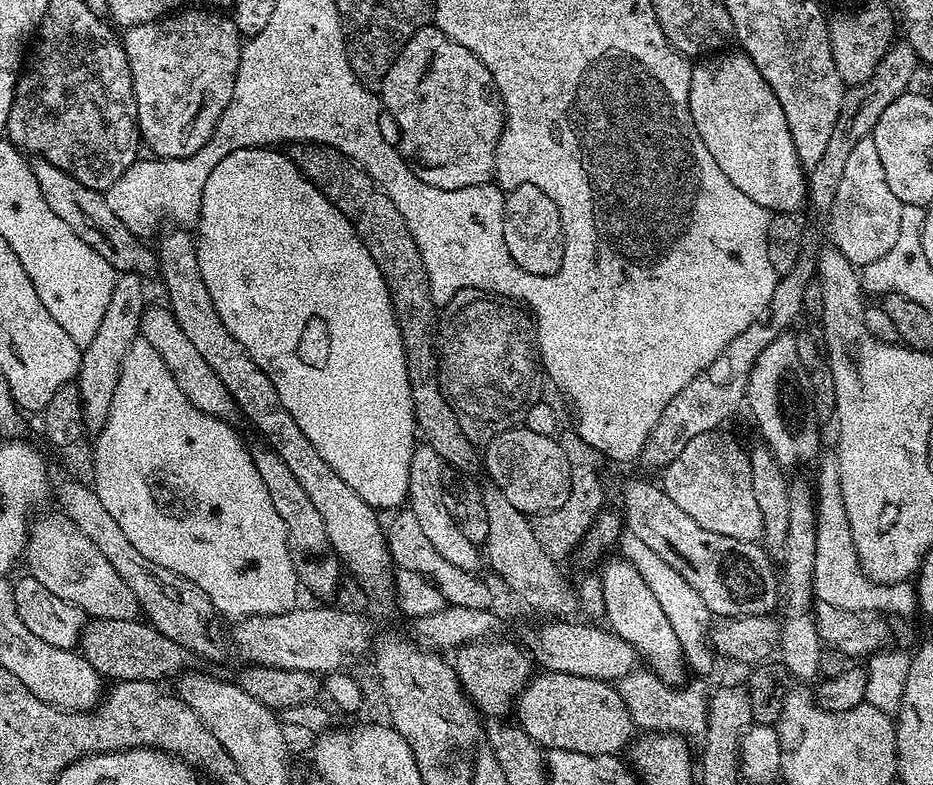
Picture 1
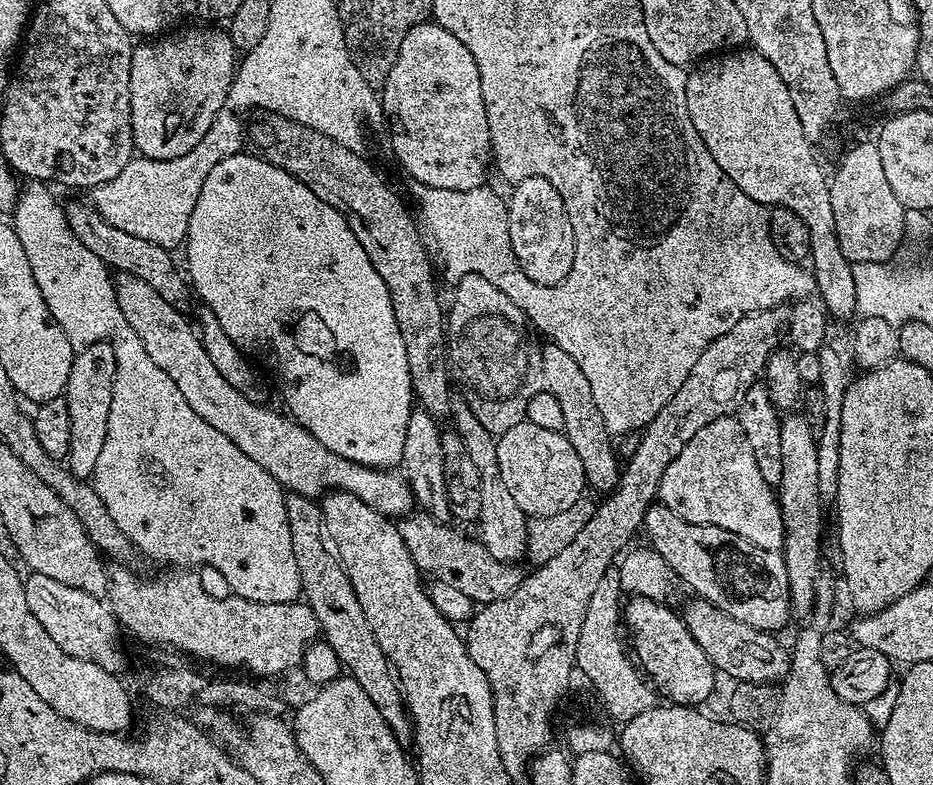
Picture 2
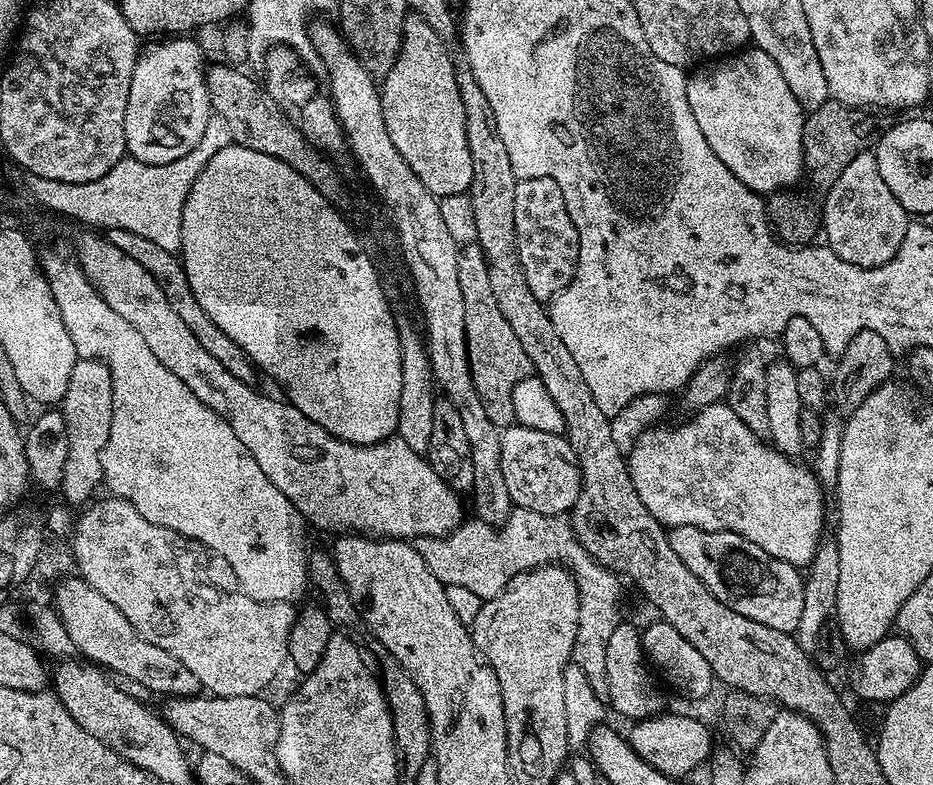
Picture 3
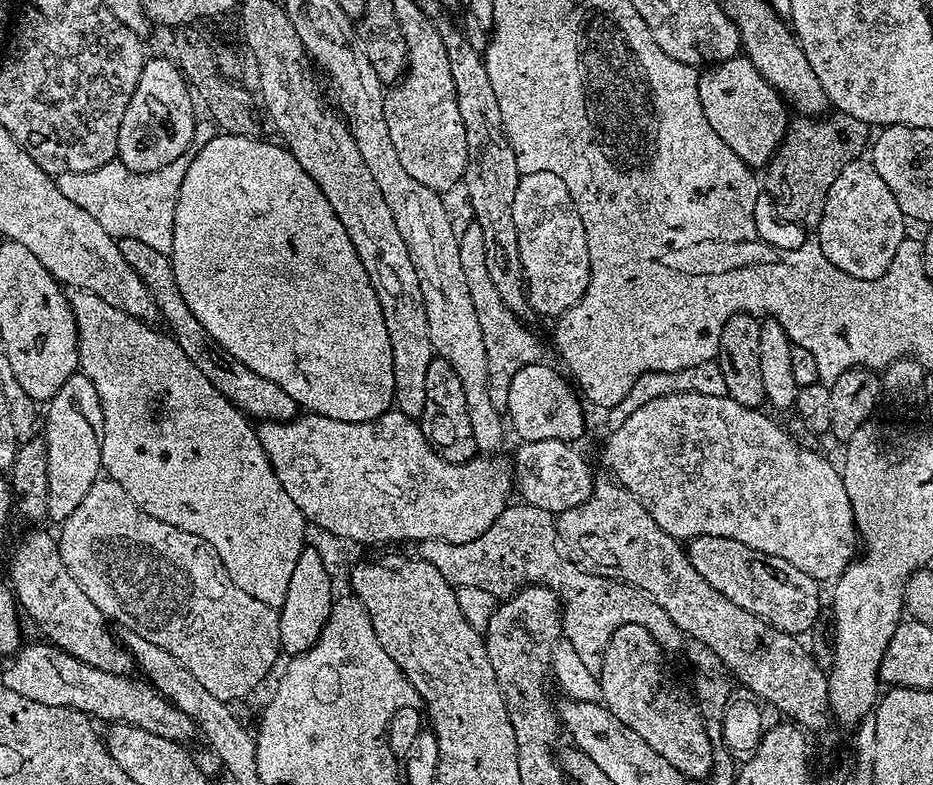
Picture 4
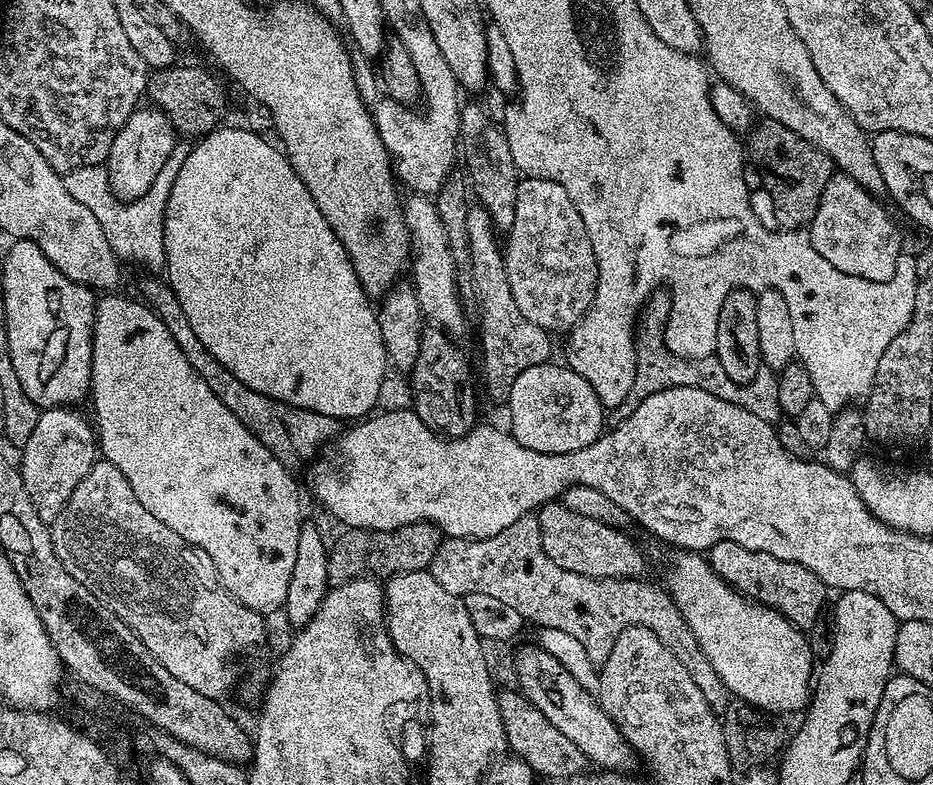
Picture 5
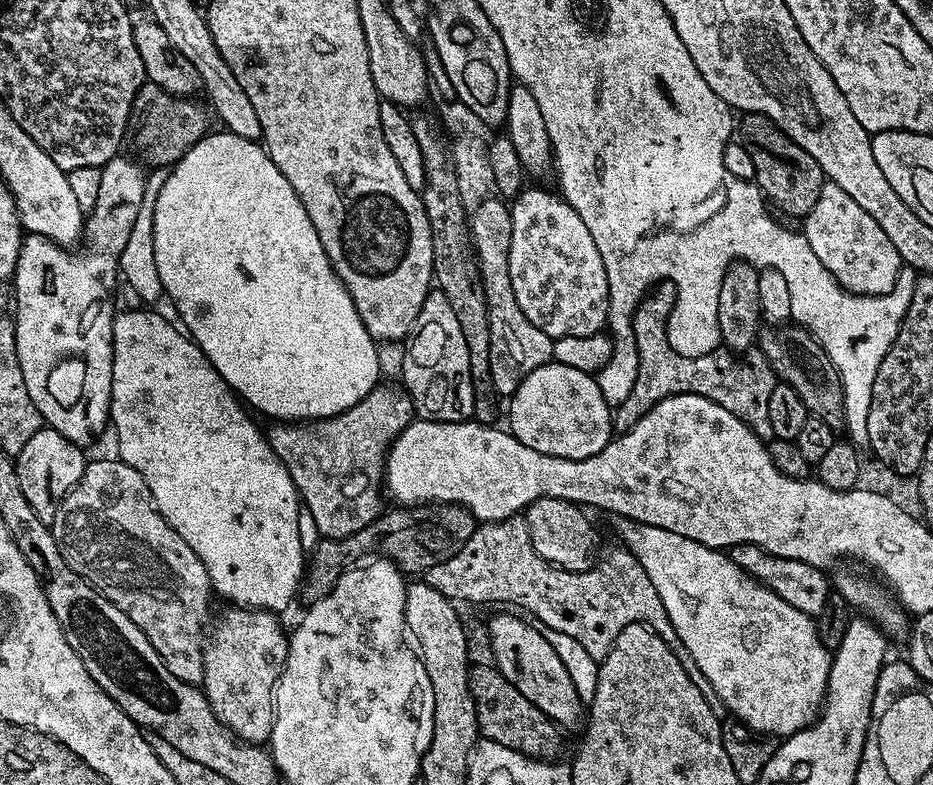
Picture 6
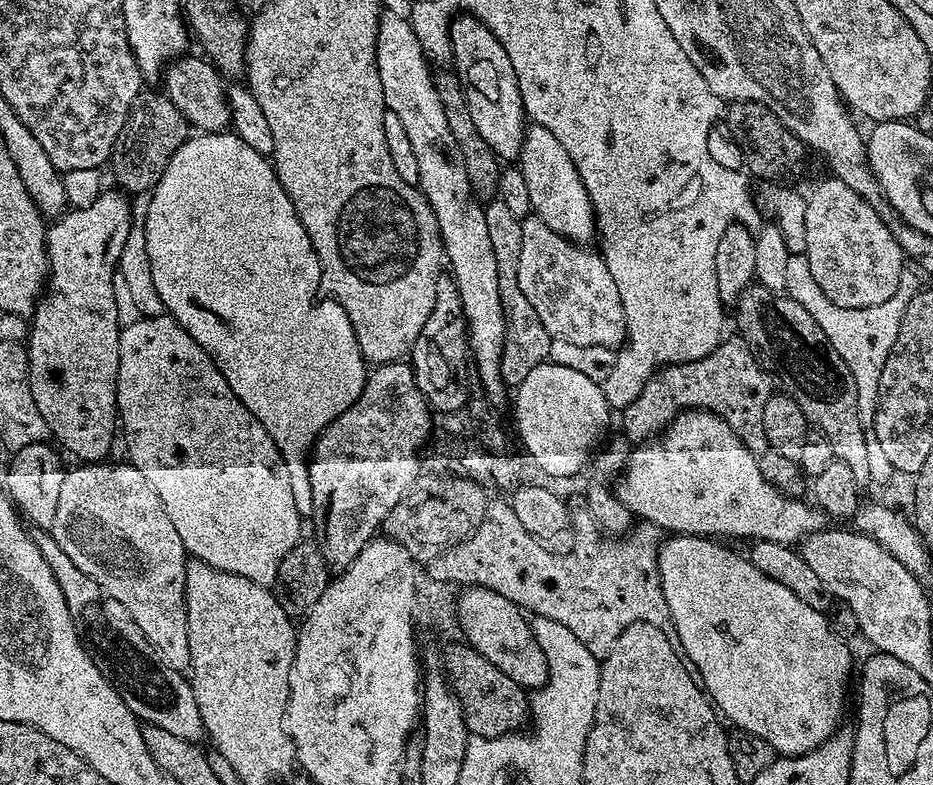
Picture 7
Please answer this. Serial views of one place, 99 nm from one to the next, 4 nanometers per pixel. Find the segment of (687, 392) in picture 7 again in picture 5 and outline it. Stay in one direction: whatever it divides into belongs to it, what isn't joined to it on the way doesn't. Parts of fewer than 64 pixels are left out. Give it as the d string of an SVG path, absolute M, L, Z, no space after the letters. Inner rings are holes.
M657 290L648 297L643 308L640 309L634 325L634 351L636 354L636 369L630 390L626 398L617 408L611 409L610 420L613 425L618 425L623 420L628 420L642 402L650 394L658 394L658 390L677 388L678 386L694 386L722 398L726 402L734 402L750 414L758 414L762 422L776 426L781 423L782 413L778 406L778 376L773 369L761 367L761 370L748 384L739 384L722 370L722 362L715 355L703 356L687 360L668 349L664 341L664 330L668 327L668 313L670 311L670 296L667 291Z

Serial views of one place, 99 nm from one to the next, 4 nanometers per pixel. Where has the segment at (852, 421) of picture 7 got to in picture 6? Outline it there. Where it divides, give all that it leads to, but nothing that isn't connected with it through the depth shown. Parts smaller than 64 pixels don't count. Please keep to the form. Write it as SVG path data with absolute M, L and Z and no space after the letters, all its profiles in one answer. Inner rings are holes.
M764 326L758 332L758 348L777 381L798 390L798 398L806 402L809 413L820 416L827 424L839 425L844 418L843 386L838 370L822 350L820 343L799 326Z

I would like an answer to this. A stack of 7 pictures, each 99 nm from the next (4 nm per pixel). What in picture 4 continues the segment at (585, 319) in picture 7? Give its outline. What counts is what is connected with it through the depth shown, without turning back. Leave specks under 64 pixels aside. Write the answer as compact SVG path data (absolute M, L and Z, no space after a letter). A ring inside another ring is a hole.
M558 174L521 175L518 190L514 190L514 230L518 230L518 254L522 254L529 309L540 316L560 317L577 304L590 286L590 246L586 246L586 226L582 226L570 190L566 190L566 182Z

